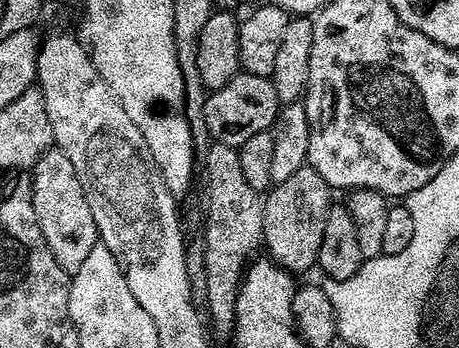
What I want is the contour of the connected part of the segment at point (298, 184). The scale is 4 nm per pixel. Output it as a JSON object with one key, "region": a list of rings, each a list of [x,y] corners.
{"region":[[[309,165],[302,166],[289,179],[277,182],[263,198],[262,210],[264,211],[264,231],[262,232],[263,246],[267,249],[267,256],[282,269],[291,274],[299,275],[317,264],[321,240],[324,237],[325,220],[332,204],[332,191],[320,178],[320,173]]]}

